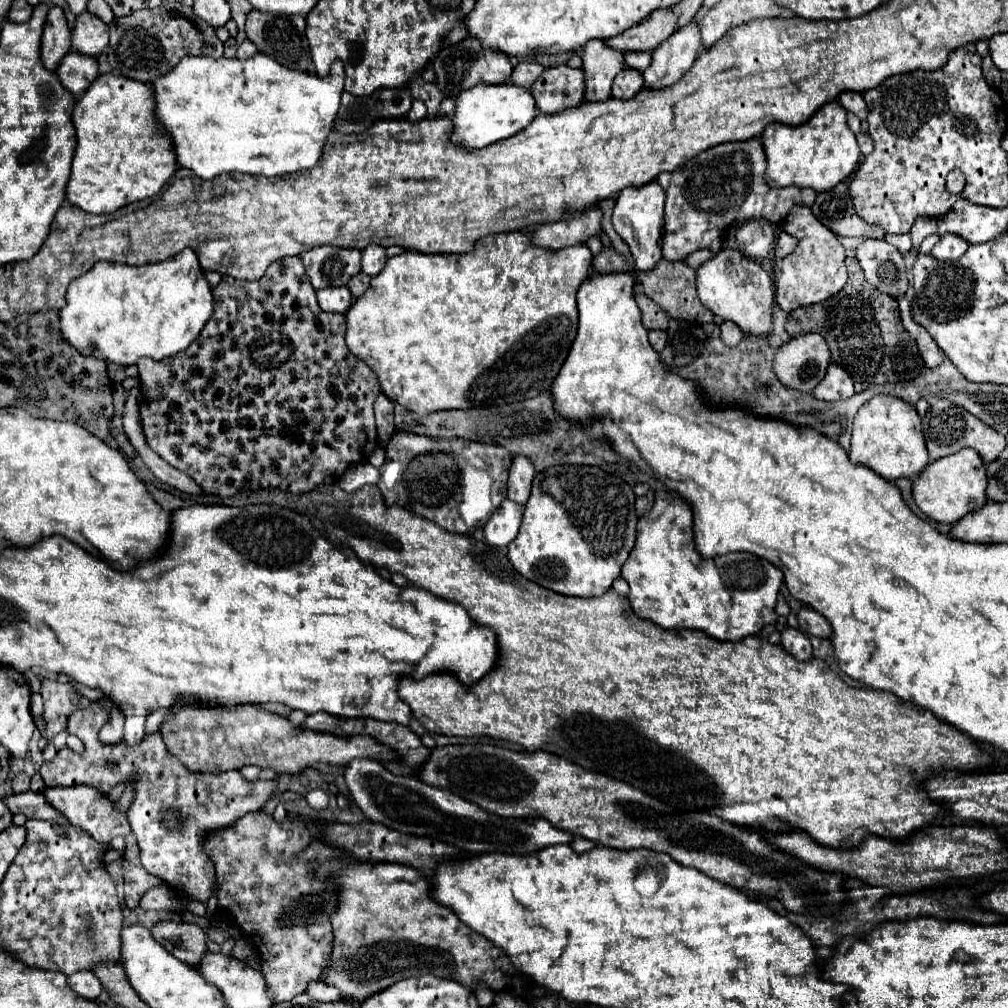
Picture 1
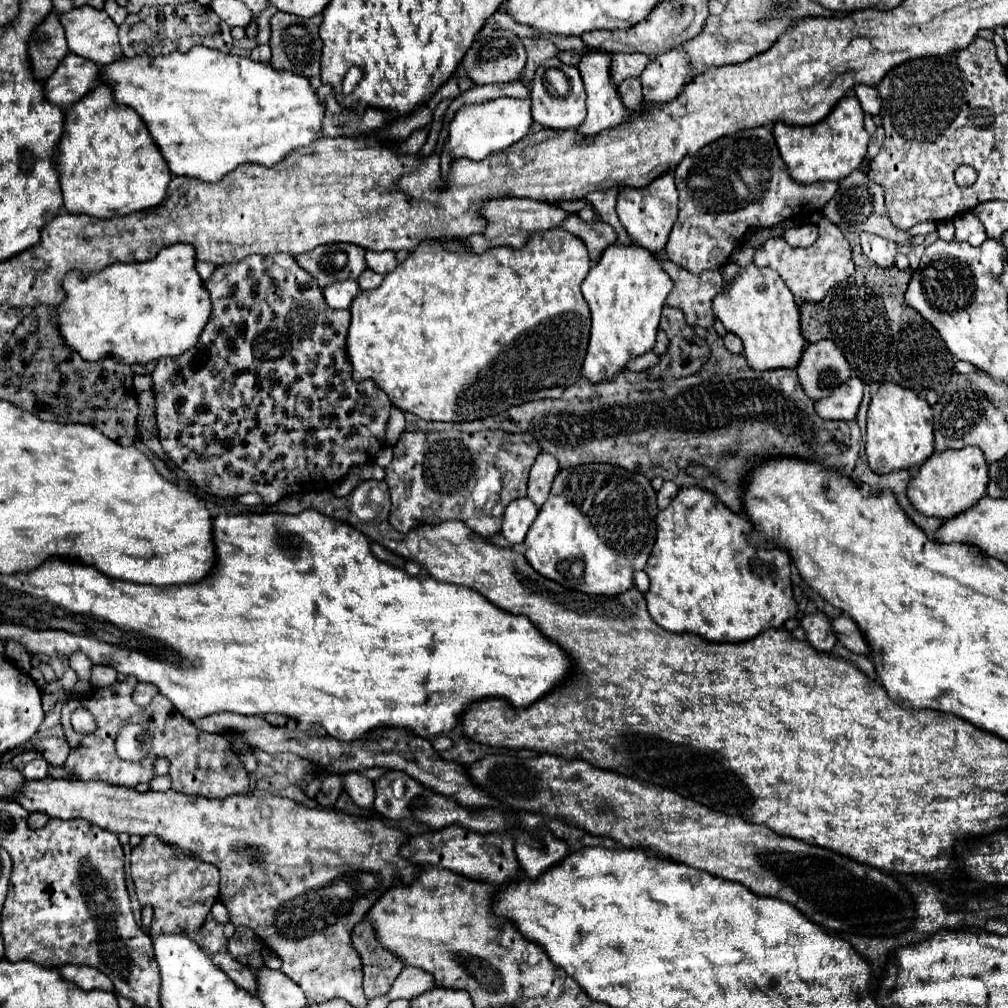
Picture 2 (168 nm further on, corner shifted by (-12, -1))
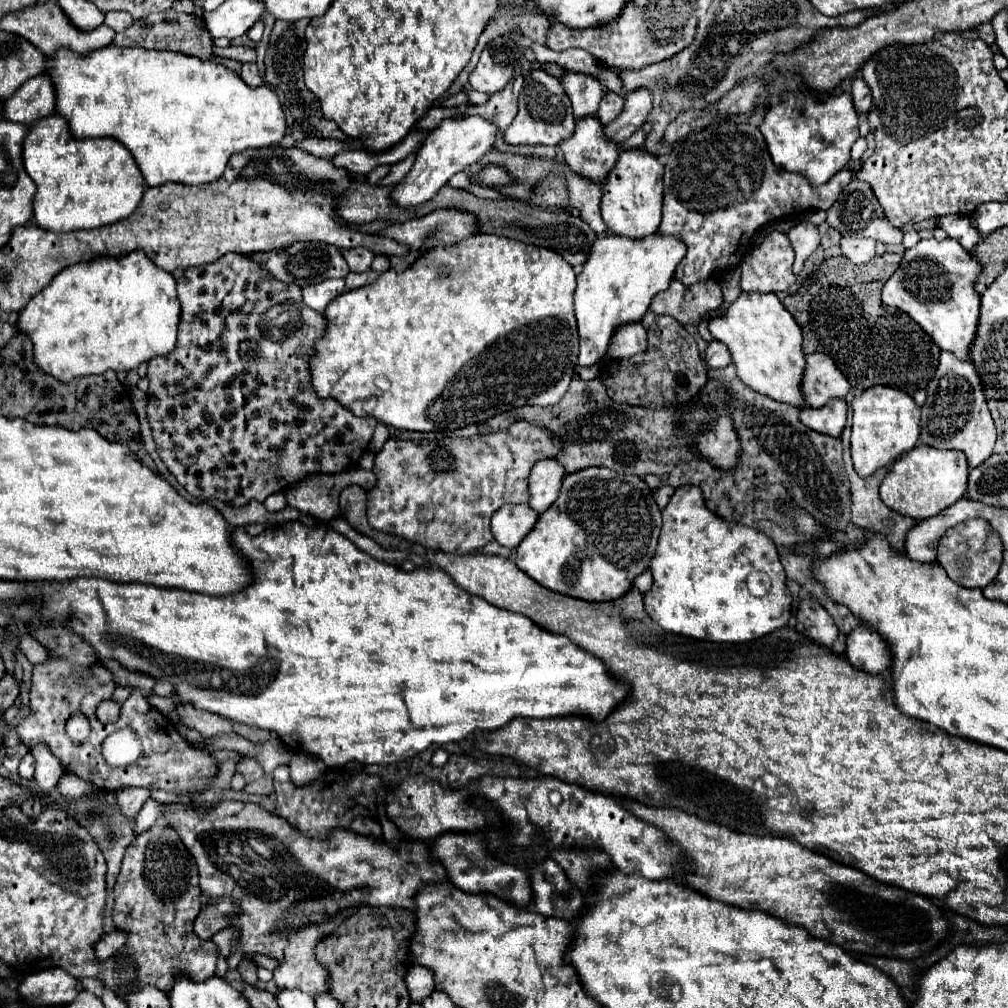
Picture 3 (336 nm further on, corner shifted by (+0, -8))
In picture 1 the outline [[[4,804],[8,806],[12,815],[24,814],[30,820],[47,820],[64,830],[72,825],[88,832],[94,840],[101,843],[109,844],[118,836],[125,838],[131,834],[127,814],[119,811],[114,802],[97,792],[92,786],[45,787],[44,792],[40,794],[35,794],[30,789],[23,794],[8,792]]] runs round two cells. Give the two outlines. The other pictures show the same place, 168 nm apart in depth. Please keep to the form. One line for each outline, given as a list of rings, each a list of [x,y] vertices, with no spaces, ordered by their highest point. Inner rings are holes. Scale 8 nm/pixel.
[[[92,786],[45,787],[43,793],[47,802],[52,803],[56,810],[64,814],[64,817],[68,818],[72,826],[88,832],[97,842],[109,844],[118,836],[125,838],[128,834],[131,834],[127,814],[119,811],[114,802],[97,792]]]
[[[30,789],[23,794],[8,792],[4,804],[8,806],[12,815],[24,814],[30,820],[47,820],[57,824],[61,829],[70,828],[71,822],[56,810],[52,803],[47,802],[44,793],[35,794]]]

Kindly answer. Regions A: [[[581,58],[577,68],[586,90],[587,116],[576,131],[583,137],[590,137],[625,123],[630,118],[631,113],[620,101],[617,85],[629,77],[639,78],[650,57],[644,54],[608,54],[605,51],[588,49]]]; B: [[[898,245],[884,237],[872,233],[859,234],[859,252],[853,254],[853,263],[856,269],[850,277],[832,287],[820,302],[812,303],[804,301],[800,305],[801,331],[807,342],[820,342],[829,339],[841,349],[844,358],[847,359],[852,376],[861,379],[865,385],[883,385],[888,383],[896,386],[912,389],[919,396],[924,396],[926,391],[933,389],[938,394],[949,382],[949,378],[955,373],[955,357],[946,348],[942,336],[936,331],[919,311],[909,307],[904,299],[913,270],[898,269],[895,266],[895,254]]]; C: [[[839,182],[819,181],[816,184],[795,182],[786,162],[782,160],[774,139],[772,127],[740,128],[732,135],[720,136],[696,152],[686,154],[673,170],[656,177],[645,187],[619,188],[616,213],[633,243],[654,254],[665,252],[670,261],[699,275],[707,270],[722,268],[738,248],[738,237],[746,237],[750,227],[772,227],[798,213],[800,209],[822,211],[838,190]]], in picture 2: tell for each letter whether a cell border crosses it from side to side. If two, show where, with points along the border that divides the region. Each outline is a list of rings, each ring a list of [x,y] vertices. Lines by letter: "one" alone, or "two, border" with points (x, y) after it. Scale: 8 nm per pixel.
A: two, border (611, 54), (609, 75), (611, 81), (616, 86)
B: two, border (860, 251), (879, 266), (894, 266)
C: two, border (673, 170), (672, 175), (678, 194), (678, 208), (675, 221), (664, 243), (665, 251)

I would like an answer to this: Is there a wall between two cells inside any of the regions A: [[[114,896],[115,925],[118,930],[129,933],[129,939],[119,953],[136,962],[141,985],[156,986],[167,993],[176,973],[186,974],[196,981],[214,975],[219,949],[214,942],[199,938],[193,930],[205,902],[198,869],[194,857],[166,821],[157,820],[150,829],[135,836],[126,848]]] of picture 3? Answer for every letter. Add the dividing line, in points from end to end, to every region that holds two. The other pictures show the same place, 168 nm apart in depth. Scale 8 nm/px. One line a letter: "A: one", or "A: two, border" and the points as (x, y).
A: one

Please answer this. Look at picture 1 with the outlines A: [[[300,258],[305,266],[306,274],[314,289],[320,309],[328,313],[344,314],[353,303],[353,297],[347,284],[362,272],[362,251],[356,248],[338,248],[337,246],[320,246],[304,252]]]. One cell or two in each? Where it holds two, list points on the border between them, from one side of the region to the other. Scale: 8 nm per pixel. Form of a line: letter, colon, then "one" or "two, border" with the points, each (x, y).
A: two, border (346, 287), (329, 286), (320, 288), (317, 291)

